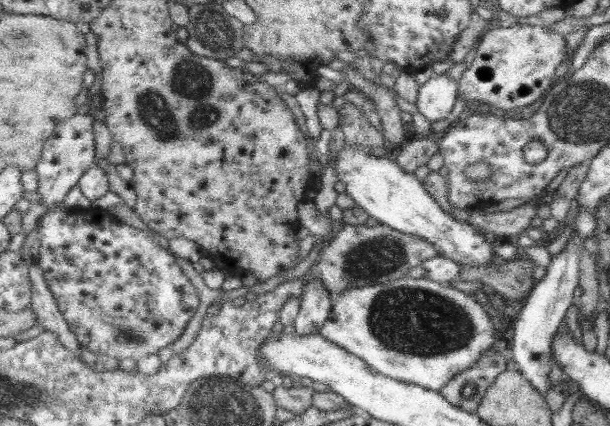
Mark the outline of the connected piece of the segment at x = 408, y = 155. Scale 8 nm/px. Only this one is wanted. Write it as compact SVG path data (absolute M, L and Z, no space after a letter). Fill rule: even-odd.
M415 135L401 145L400 155L396 157L396 164L402 171L414 174L418 167L427 165L429 159L439 152L438 135L423 137Z

